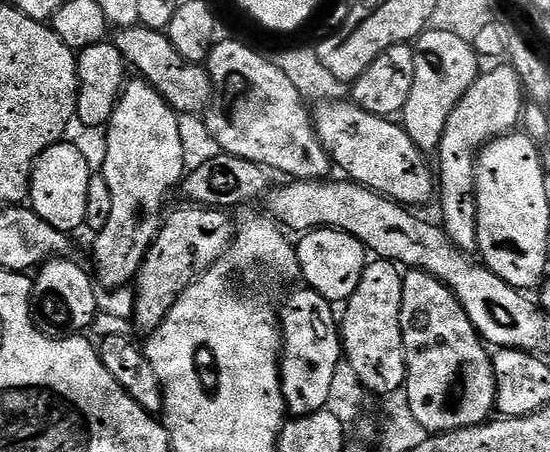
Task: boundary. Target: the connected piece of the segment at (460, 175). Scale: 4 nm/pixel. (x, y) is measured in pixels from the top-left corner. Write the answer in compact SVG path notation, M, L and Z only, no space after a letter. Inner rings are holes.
M503 62L500 68L480 71L473 86L469 86L461 102L457 102L453 114L449 114L449 122L445 122L445 134L437 153L437 201L443 215L442 230L462 252L475 254L479 251L475 193L475 166L479 154L497 137L508 135L520 127L524 107L523 83L511 64Z

